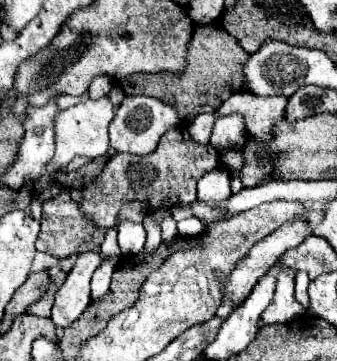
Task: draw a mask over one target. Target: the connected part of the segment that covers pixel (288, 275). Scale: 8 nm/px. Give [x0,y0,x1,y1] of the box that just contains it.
[262,266,306,324]

